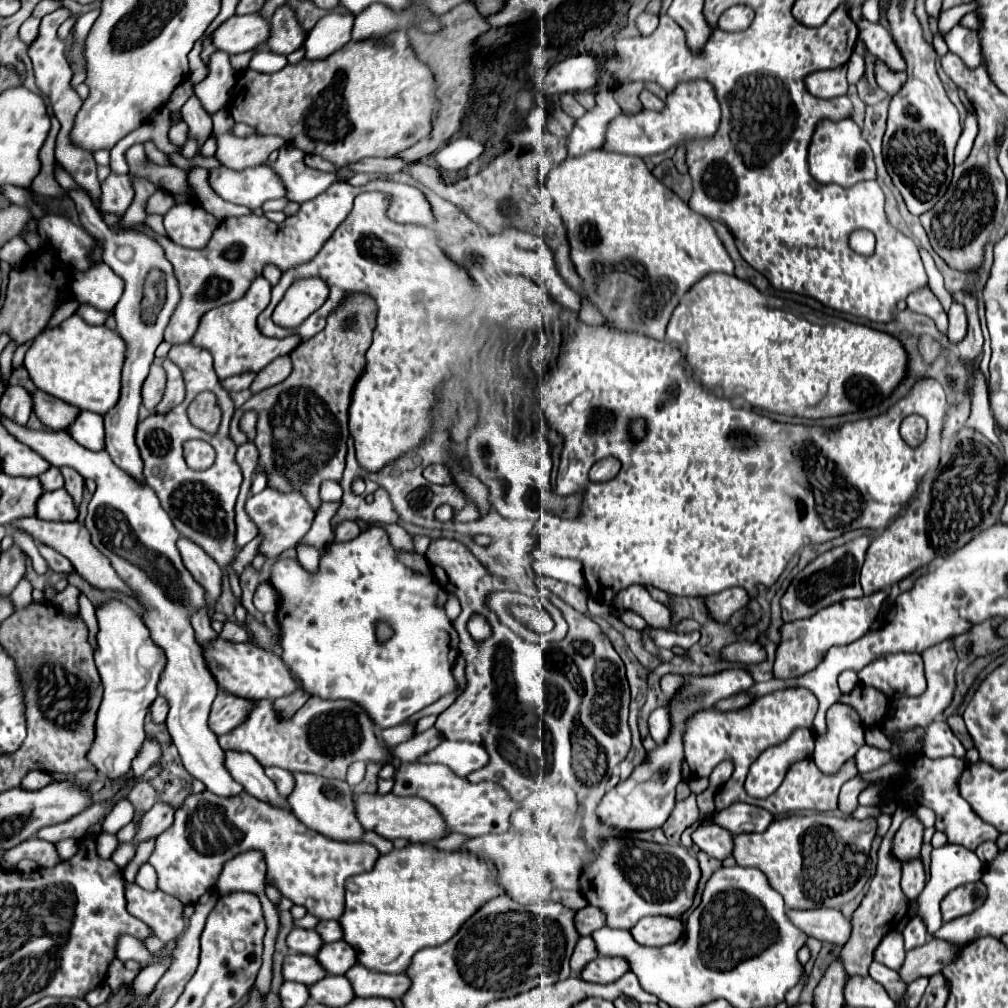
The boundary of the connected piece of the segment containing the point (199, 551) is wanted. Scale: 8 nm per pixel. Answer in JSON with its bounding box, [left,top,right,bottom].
[177,538,223,604]

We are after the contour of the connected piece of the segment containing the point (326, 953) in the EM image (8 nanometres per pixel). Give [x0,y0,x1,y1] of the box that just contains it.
[317,940,357,974]

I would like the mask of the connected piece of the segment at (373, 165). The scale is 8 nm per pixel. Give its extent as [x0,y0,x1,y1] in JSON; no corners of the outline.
[353,156,411,172]

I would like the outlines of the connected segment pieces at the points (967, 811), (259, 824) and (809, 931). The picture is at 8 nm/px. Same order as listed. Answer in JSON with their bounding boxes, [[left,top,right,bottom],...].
[[855,744,999,850],[149,790,379,920],[787,908,849,946]]

